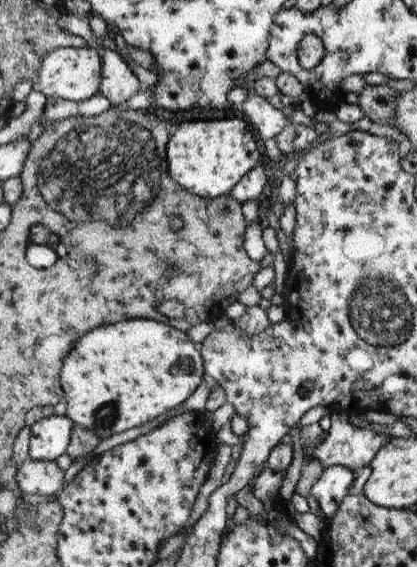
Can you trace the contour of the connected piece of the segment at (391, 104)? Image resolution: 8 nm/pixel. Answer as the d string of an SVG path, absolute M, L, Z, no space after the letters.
M368 85L359 94L358 105L372 122L388 123L396 113L398 92L383 85Z

